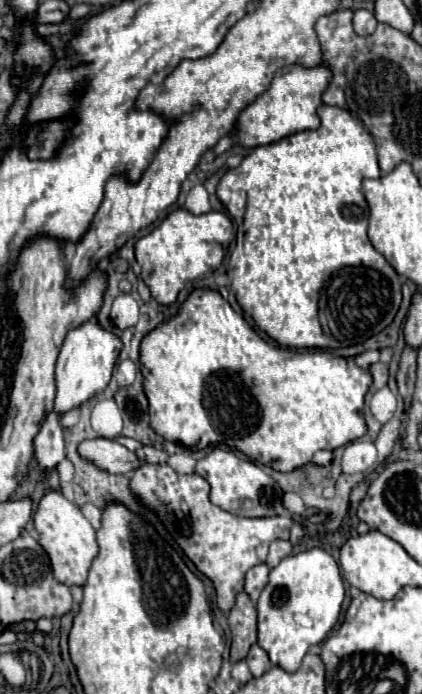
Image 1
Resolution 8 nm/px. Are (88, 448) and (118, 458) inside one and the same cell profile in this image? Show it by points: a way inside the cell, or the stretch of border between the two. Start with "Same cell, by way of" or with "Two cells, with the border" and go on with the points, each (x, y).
Same cell, by way of (103, 454)

